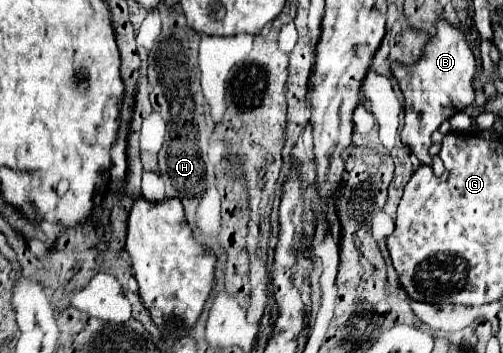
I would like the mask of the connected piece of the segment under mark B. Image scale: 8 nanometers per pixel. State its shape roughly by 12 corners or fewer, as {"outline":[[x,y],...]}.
{"outline":[[440,16],[420,58],[392,62],[402,142],[432,164],[430,134],[474,102],[476,60]]}

